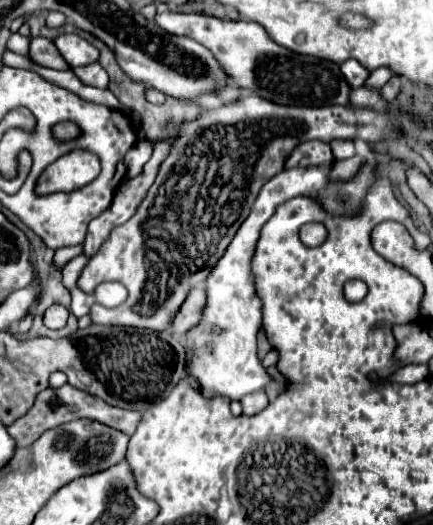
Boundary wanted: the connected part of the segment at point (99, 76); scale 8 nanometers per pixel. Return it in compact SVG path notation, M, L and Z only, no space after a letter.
M95 63L95 65L85 65L85 67L73 67L71 69L85 85L91 85L91 87L99 87L99 89L107 89L107 83L109 83L109 77L107 77L107 71Z

